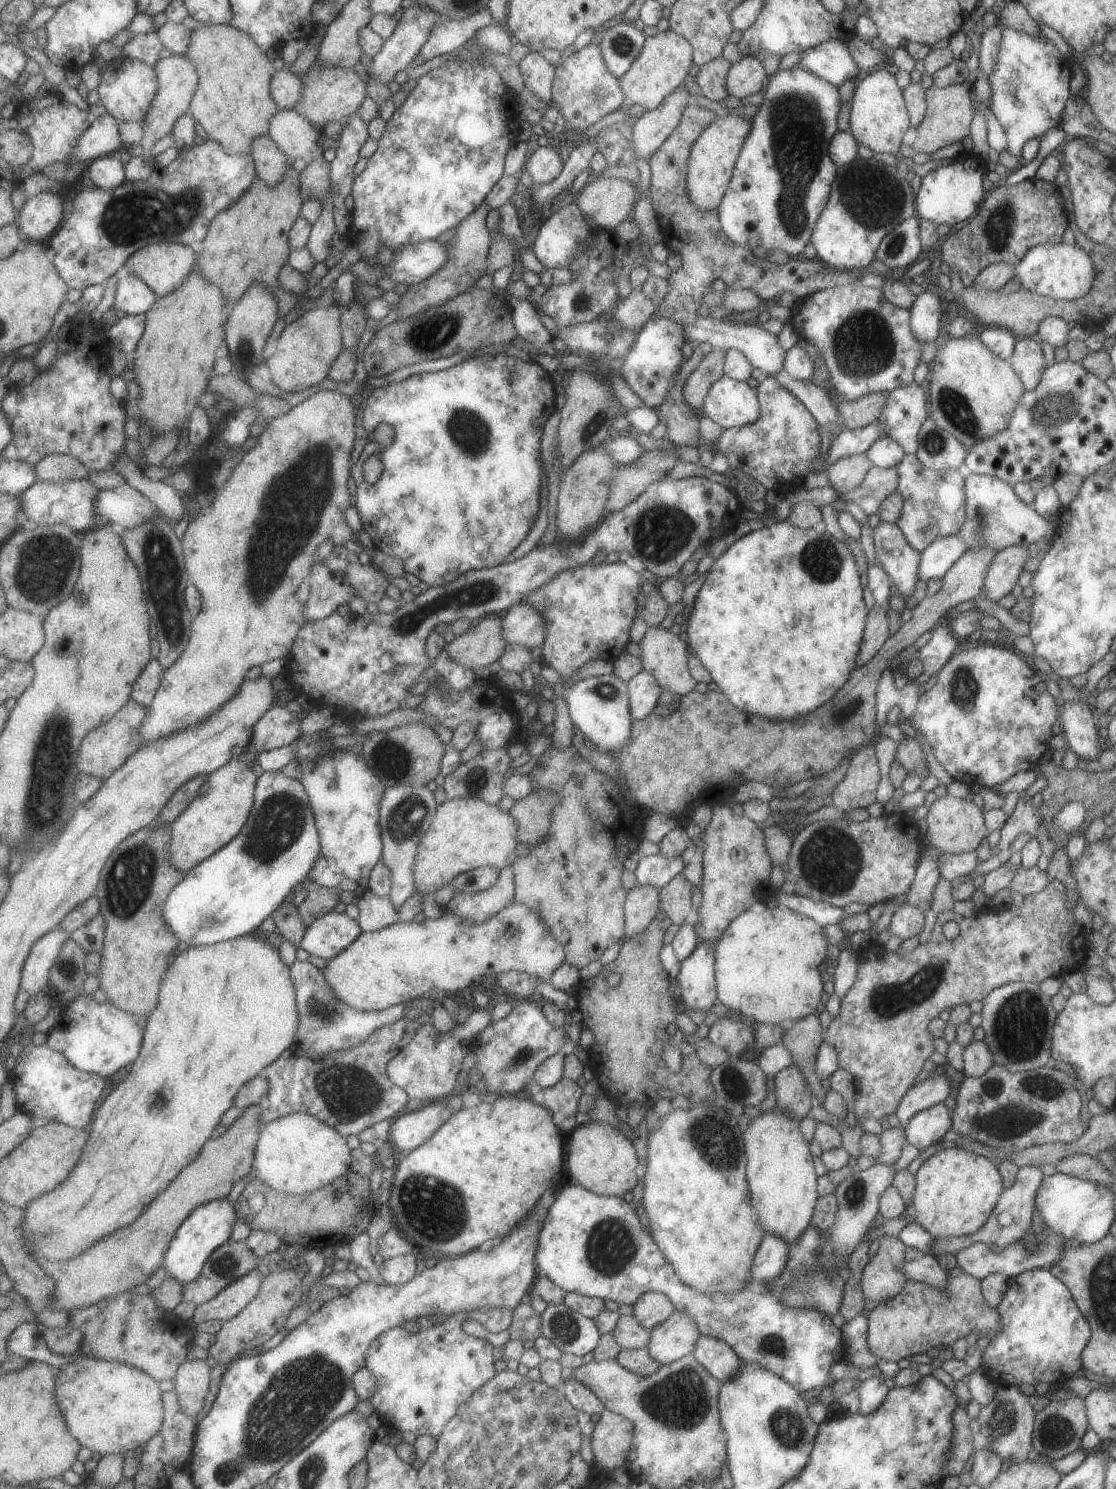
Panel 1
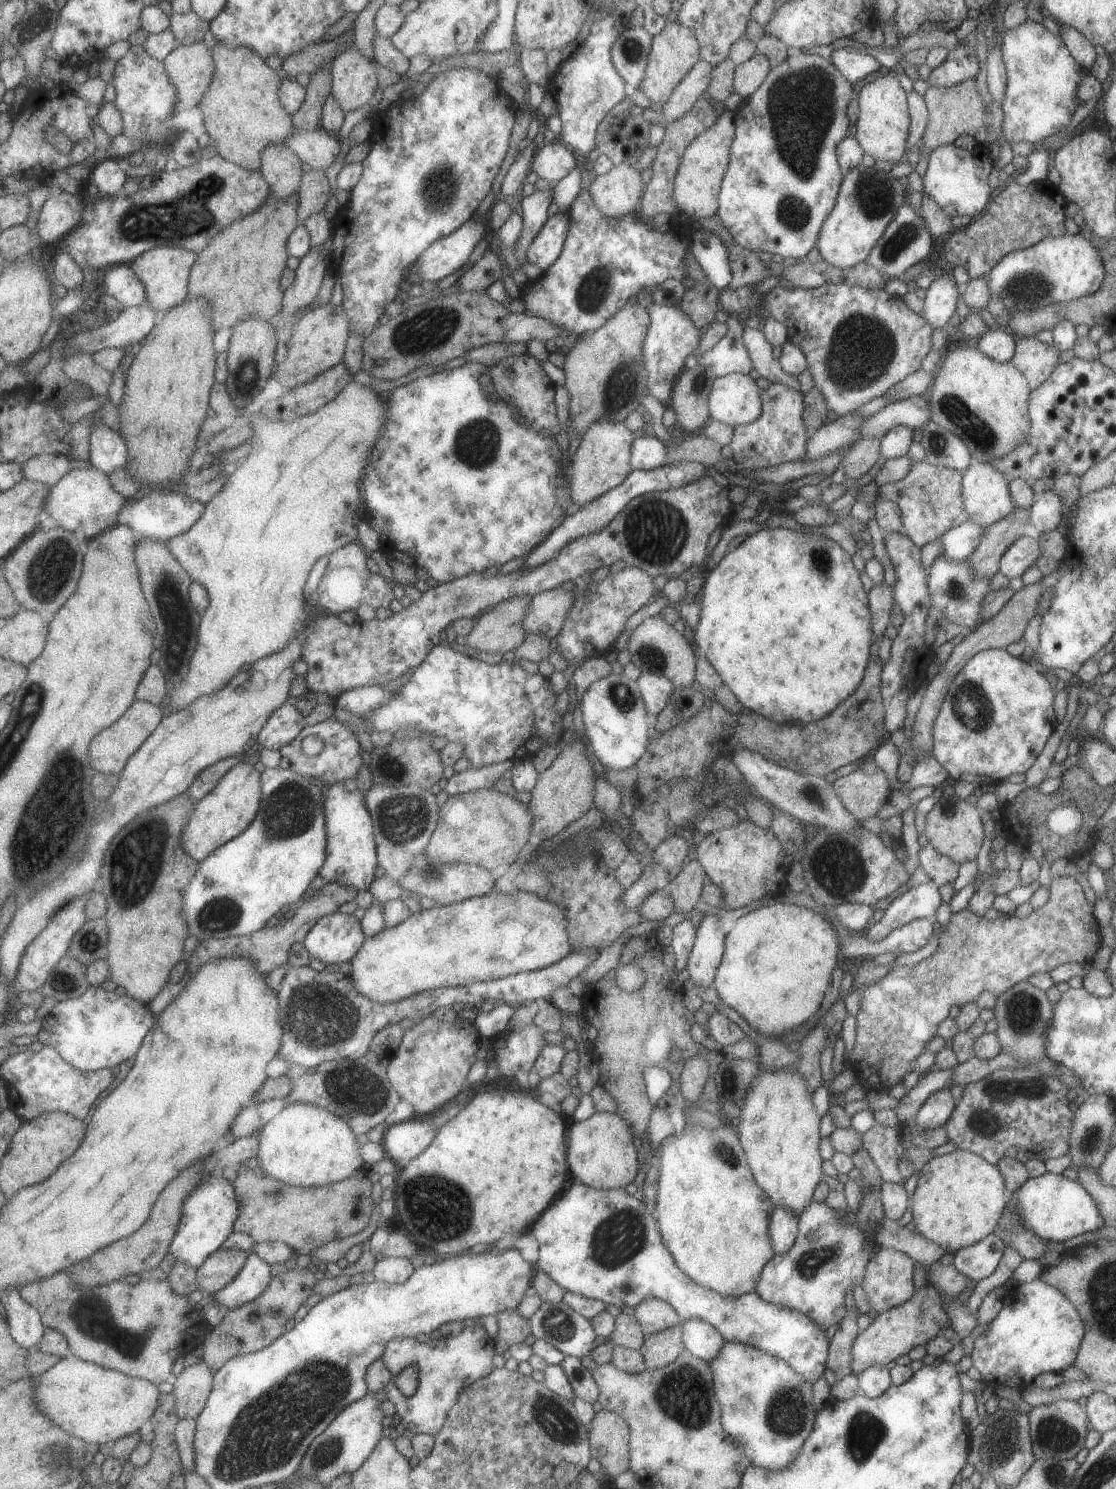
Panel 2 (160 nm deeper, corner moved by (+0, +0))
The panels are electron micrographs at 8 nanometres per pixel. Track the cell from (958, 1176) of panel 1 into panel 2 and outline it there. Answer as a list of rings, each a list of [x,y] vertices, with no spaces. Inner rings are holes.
[[[956,1148],[950,1153],[933,1156],[916,1174],[918,1178],[916,1187],[910,1195],[910,1206],[915,1230],[923,1238],[940,1246],[943,1250],[947,1248],[949,1251],[955,1252],[994,1232],[1008,1202],[1003,1177],[995,1165],[989,1164],[972,1152]]]

